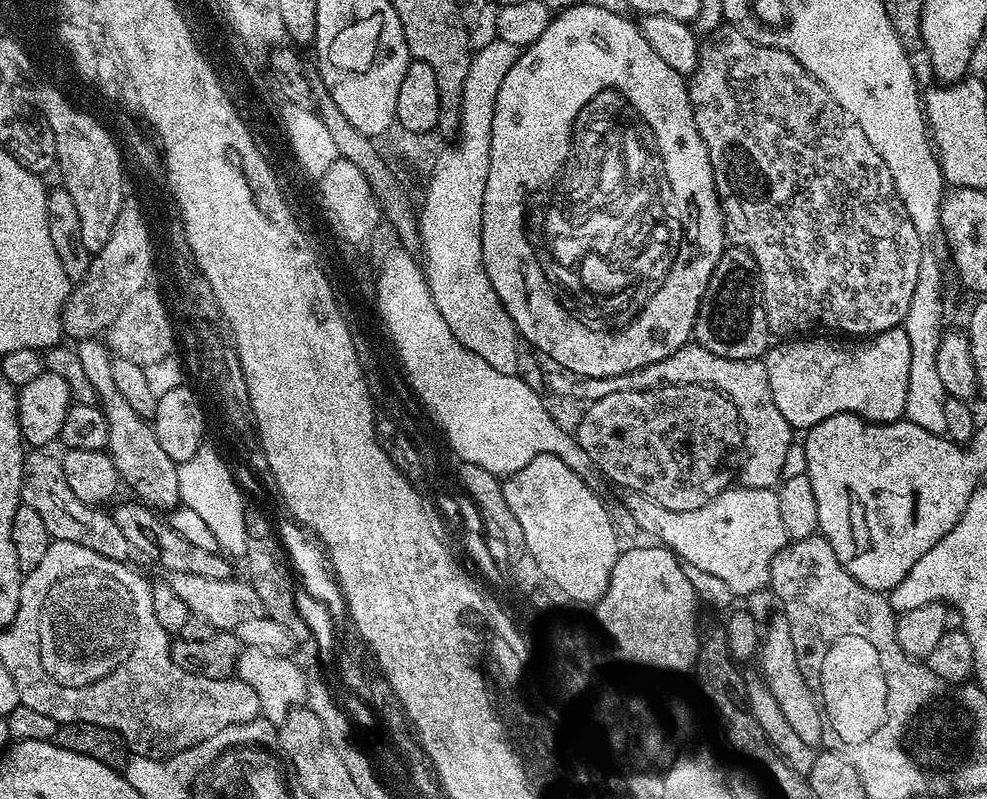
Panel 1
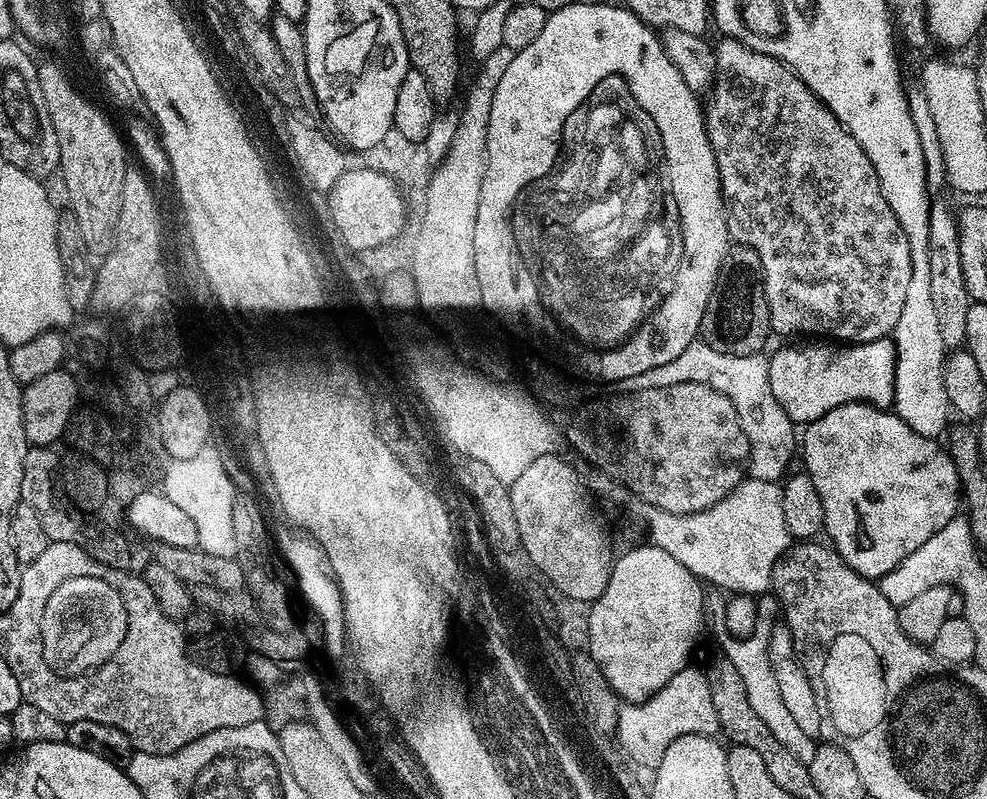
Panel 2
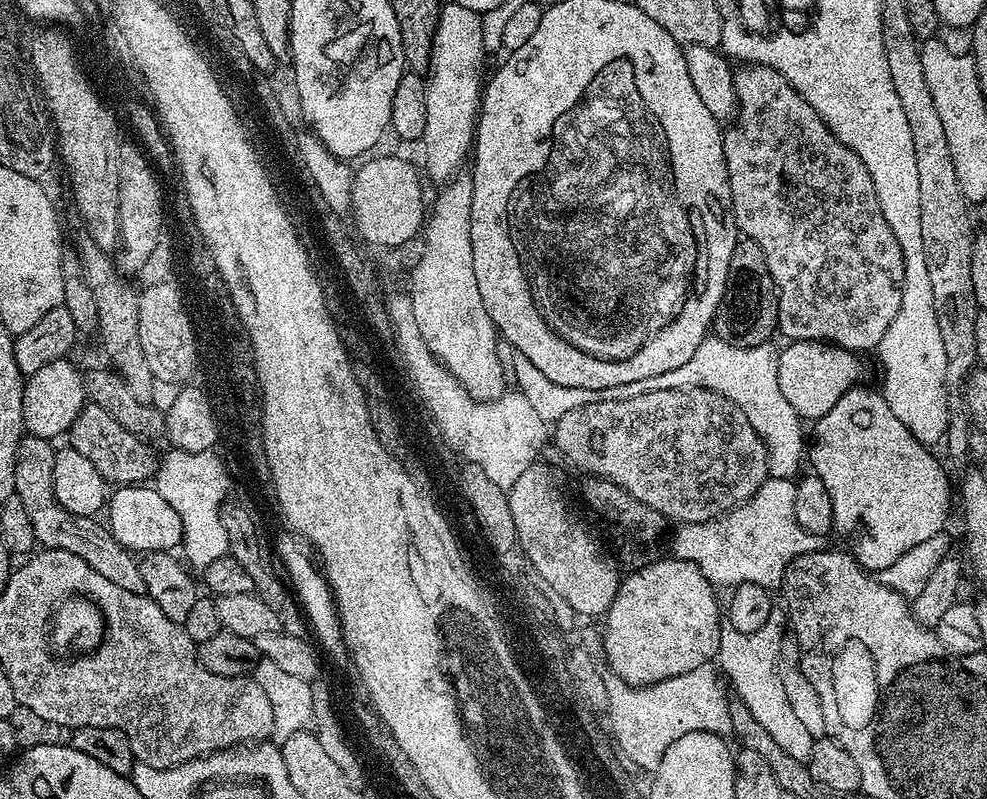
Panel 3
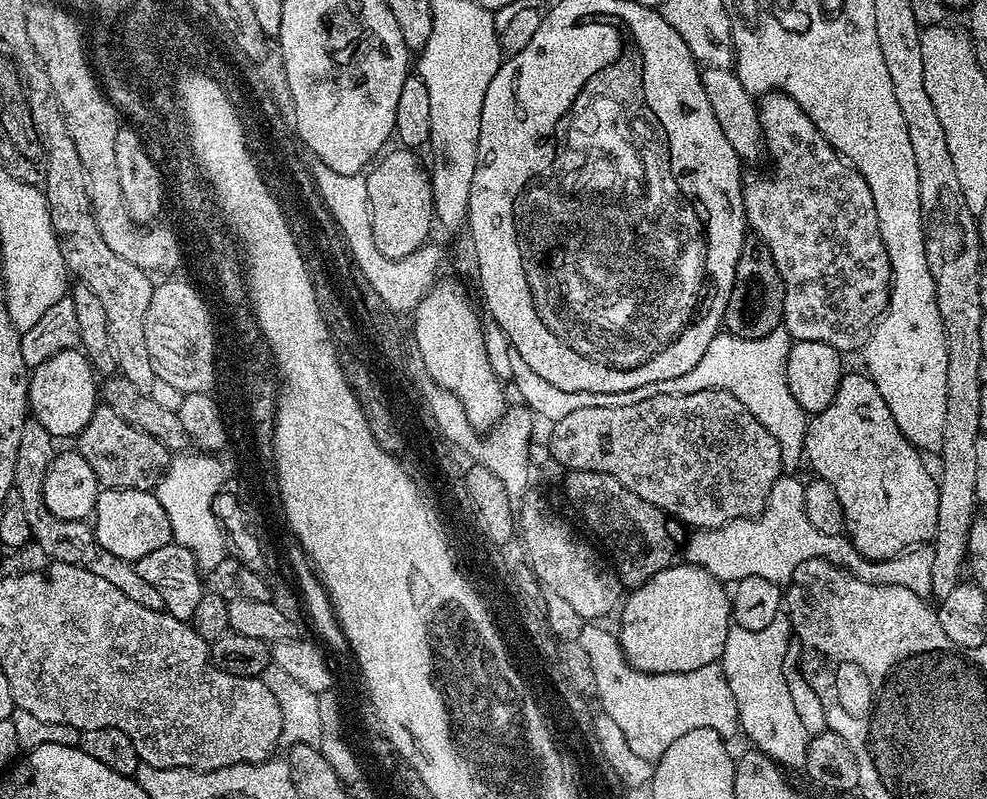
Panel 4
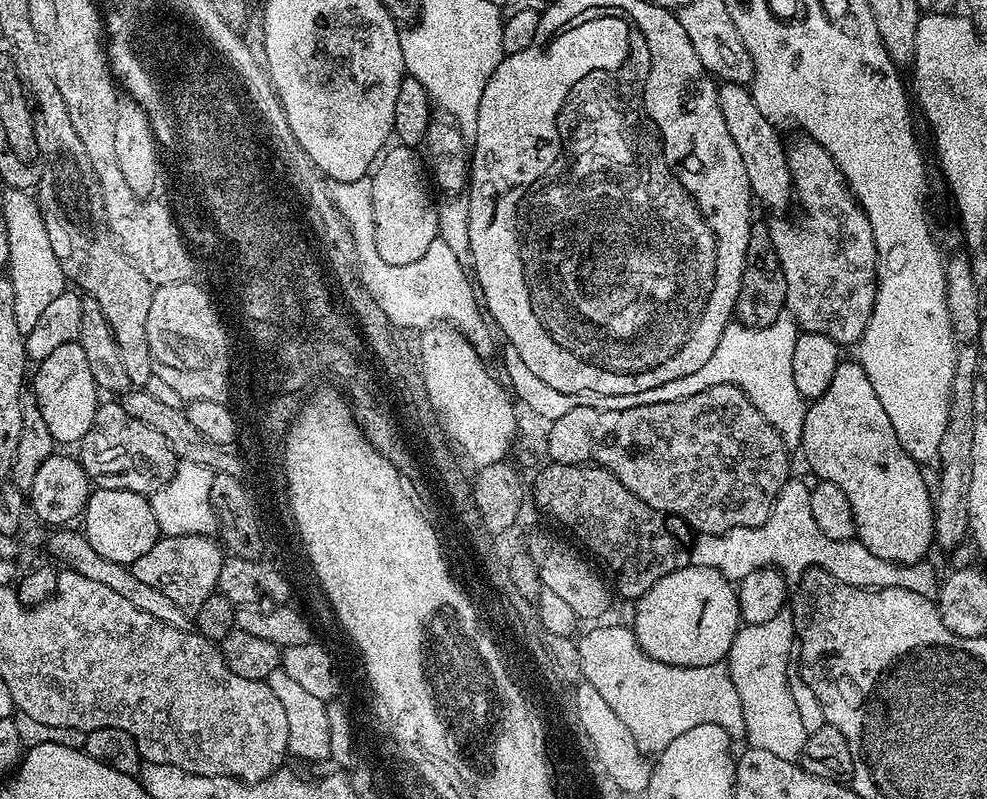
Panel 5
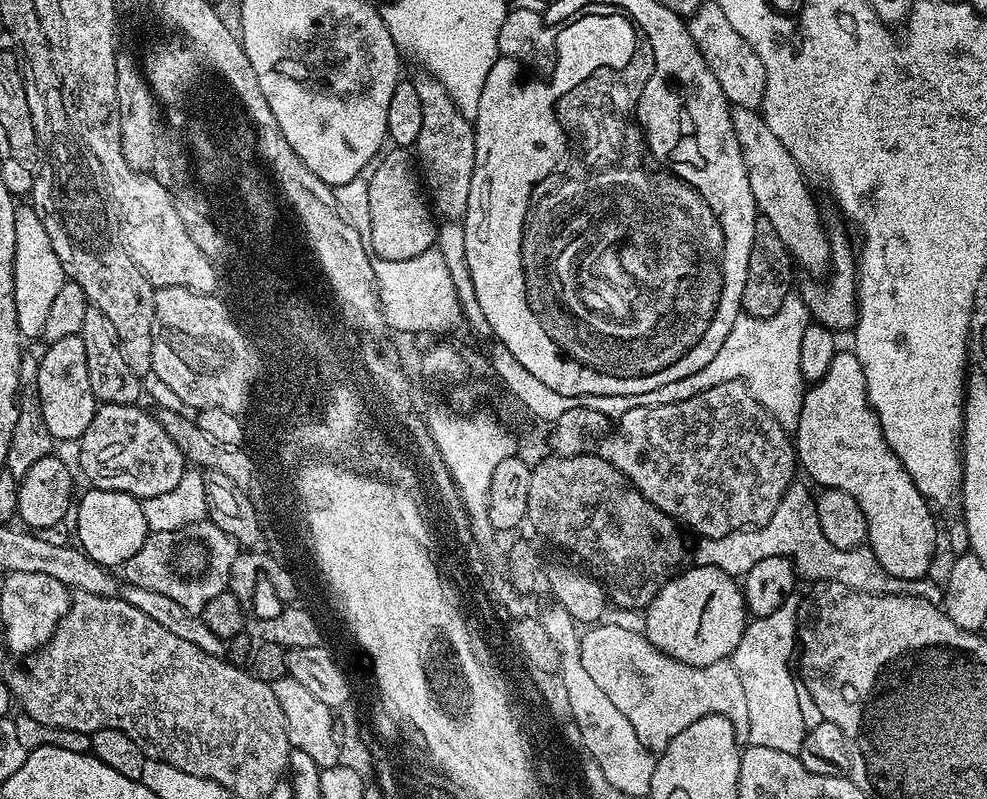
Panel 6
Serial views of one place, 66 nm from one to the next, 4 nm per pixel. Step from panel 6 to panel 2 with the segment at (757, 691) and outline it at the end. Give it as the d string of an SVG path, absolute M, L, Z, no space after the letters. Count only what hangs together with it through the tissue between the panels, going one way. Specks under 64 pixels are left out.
M753 634L741 637L725 635L723 639L723 655L730 662L734 662L738 674L742 674L742 682L750 697L750 706L754 706L758 718L762 718L762 722L766 722L766 727L774 734L774 738L778 738L778 742L782 742L782 746L786 746L786 750L790 750L790 754L794 754L794 758L798 758L798 762L808 765L810 758L814 758L817 741L813 737L807 736L802 730L802 726L798 726L798 722L794 722L794 717L791 716L786 702L782 702L782 694L778 690L778 678L774 678L774 670L770 662L767 635Z

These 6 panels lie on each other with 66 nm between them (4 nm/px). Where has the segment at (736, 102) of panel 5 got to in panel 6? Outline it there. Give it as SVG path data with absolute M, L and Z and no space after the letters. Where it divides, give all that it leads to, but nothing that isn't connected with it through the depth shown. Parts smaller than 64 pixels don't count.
M733 107L732 121L734 134L738 134L738 146L742 150L742 162L746 162L746 178L750 178L750 194L754 194L757 213L770 218L774 230L778 230L778 238L782 238L786 250L799 267L801 264L812 278L823 277L829 271L832 262L832 243L828 240L829 229L824 228L823 222L820 221L820 208L808 189L809 181L804 171L790 154L790 150L786 150L786 146L778 142L778 137L772 133L770 126L766 126L763 115L757 109Z

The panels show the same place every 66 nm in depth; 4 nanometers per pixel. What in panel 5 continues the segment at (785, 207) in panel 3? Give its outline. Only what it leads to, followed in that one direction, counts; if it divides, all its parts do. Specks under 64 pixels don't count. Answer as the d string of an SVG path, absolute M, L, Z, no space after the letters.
M799 138L787 145L788 165L792 175L795 203L800 203L804 217L797 224L788 220L771 221L768 224L774 250L778 250L778 262L782 262L782 274L786 274L786 308L795 327L805 332L826 334L838 346L859 345L866 326L872 317L876 301L876 243L870 218L856 201L848 179L834 162L834 158L818 142Z

